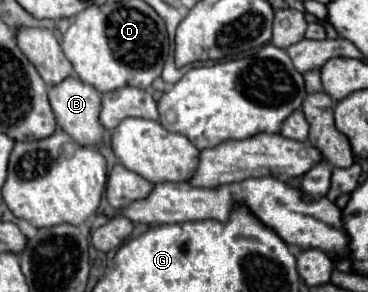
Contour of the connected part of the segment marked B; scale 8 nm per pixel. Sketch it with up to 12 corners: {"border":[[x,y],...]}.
{"border":[[75,76],[49,88],[57,126],[99,146],[99,92]]}

